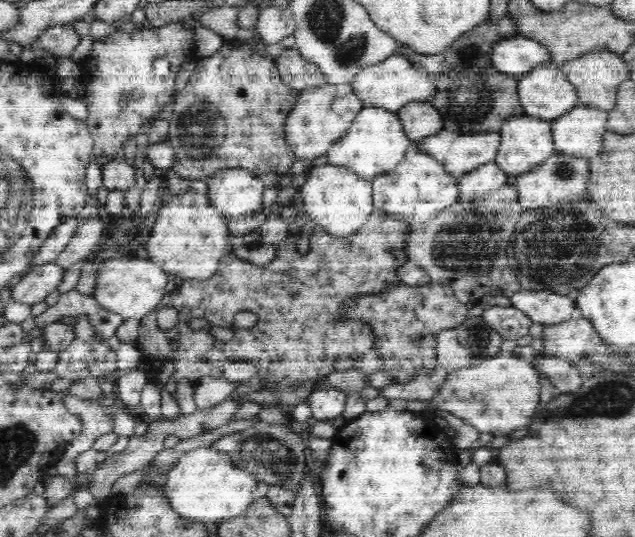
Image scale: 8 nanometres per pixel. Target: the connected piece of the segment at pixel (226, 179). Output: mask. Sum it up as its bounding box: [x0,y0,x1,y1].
[205,168,264,217]

